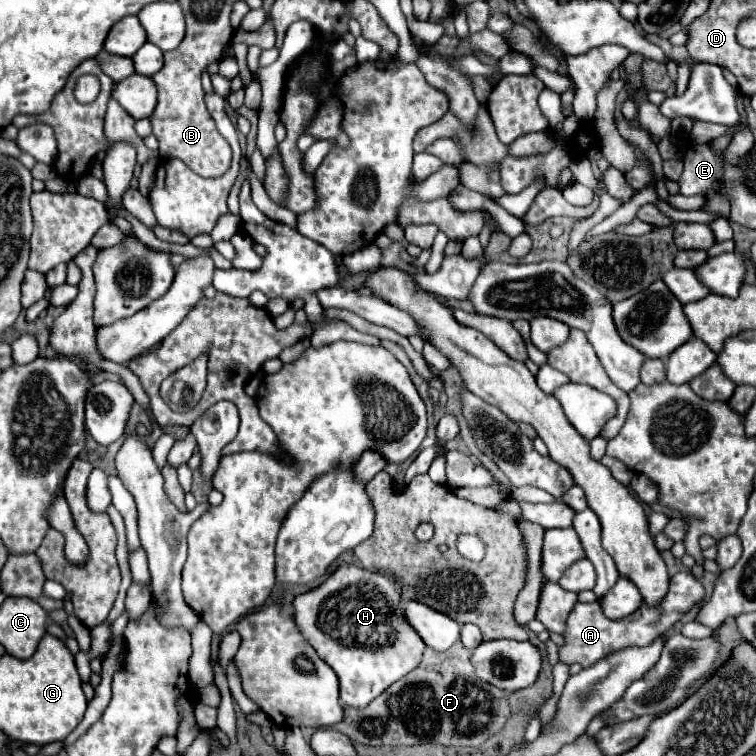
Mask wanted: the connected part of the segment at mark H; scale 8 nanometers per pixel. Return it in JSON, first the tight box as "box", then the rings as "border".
{"box":[293,565,425,709],"border":[[[341,565],[321,587],[295,597],[293,619],[303,637],[317,651],[317,655],[321,655],[321,659],[327,661],[329,667],[337,673],[341,703],[363,709],[375,697],[379,697],[391,683],[399,681],[419,665],[425,643],[415,631],[411,631],[409,623],[403,617],[403,611],[399,609],[399,603],[399,589],[389,577],[359,569],[355,565]]]}

